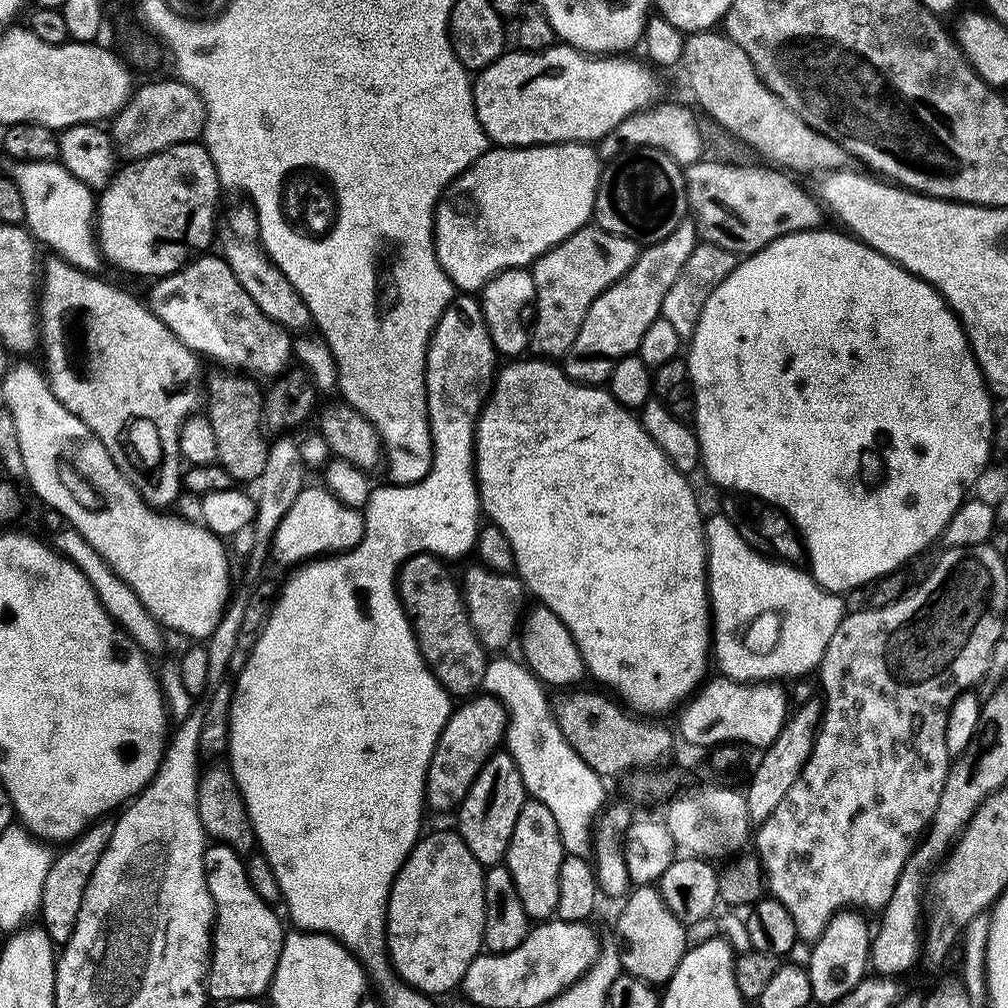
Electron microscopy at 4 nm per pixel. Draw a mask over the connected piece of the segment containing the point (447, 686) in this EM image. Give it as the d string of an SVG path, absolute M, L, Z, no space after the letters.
M413 552L407 556L396 576L396 593L400 595L420 653L424 655L424 661L434 678L438 678L449 696L468 698L481 687L489 657L472 628L457 577L455 580L444 568L424 568L424 564L431 560L434 560L434 556L430 552Z

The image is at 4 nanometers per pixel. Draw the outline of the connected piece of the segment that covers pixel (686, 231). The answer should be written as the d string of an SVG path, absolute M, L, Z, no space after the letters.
M686 218L674 234L662 238L657 244L647 245L634 266L630 266L618 282L594 298L594 306L586 310L586 318L578 330L578 338L574 338L574 346L570 346L562 358L563 370L570 379L581 384L603 385L618 360L638 352L646 330L661 317L662 298L666 298L666 290L670 290L670 286L674 286L674 278L682 274L682 266L686 266L686 258L690 258L697 243L698 229L691 219Z

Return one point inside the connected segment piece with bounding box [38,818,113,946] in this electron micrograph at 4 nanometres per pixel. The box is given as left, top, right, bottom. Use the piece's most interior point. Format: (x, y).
(69, 874)

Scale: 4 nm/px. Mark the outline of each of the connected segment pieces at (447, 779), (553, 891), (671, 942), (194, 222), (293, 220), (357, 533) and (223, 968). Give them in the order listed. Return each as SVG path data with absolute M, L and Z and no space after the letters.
M476 694L461 704L464 704L461 708L460 705L453 707L452 715L448 717L440 741L434 746L434 754L430 758L424 798L431 811L433 808L436 812L451 813L459 809L478 770L482 770L488 757L501 747L505 739L508 714L501 700L487 694Z
M525 799L518 822L514 822L506 863L514 878L514 886L518 886L518 898L522 898L522 906L526 906L529 921L543 922L556 916L558 869L562 867L565 855L558 825L550 810L538 800Z
M651 884L633 887L620 905L614 936L620 945L621 969L627 975L647 980L653 986L667 984L674 970L678 970L678 962L682 962L688 953L689 929L674 914L670 914L670 906L666 906L659 887Z
M203 143L176 144L140 160L128 160L125 165L102 189L96 201L94 227L101 257L132 276L159 278L178 271L189 260L207 253L211 249L208 247L212 244L212 235L218 232L216 207L220 204L222 185Z
M292 164L284 176L280 176L280 184L276 184L276 212L280 212L280 220L284 220L284 228L292 232L292 236L300 236L300 240L312 240L312 244L324 244L324 240L332 240L336 228L340 228L340 216L344 216L344 200L340 200L340 188L336 188L336 179L328 168L320 168L320 164Z
M310 484L302 488L280 521L270 552L280 563L296 566L323 555L348 551L362 540L364 533L364 515L359 509L344 505L326 487Z
M212 842L204 849L204 877L216 907L206 992L221 1002L256 1000L269 991L286 935L286 928L276 917L277 909L254 894L254 886L246 878L245 863L241 853L225 844Z

